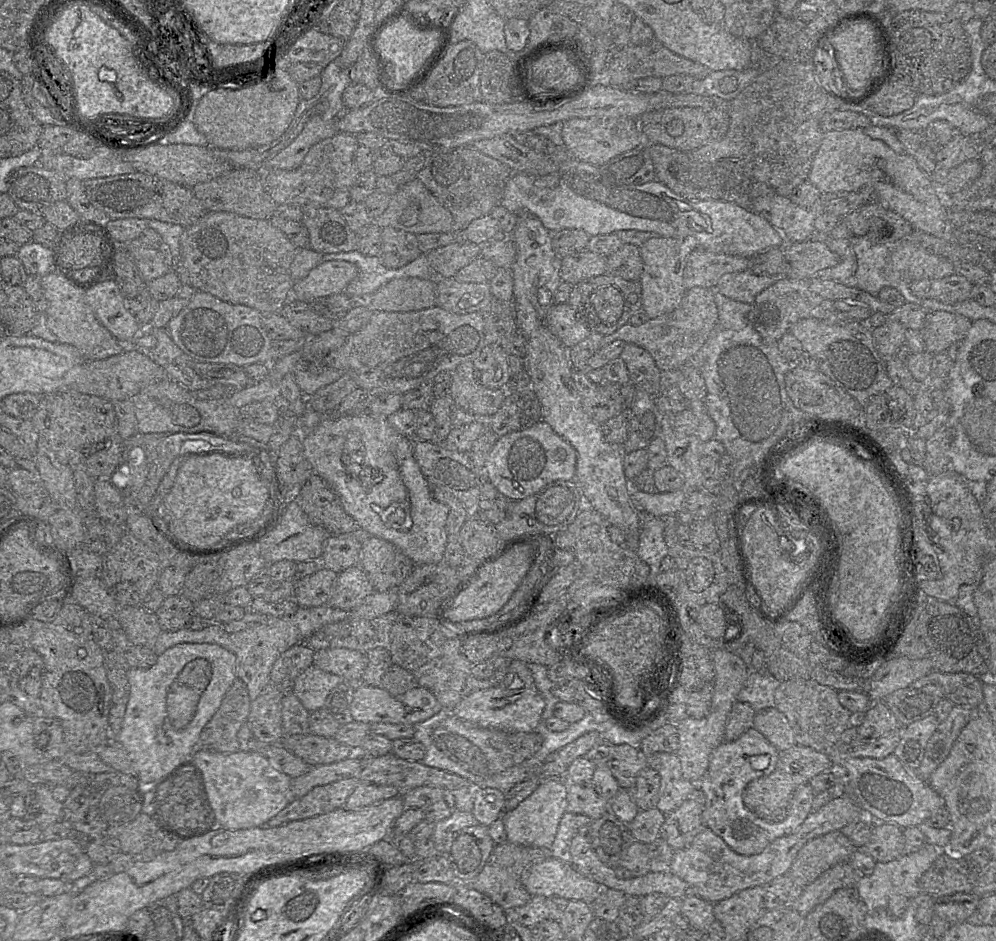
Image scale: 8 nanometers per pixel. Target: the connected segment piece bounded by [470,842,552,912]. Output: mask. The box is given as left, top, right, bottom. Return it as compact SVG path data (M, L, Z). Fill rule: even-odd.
M509 842L496 845L490 859L480 874L470 884L478 892L488 896L505 912L526 905L532 898L522 884L522 873L529 866L552 857L549 848L516 845Z

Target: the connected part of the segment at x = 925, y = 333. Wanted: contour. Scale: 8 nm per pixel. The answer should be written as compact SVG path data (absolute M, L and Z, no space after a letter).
M928 312L924 326L920 330L926 352L932 355L946 352L951 345L966 337L972 324L972 320L957 313Z

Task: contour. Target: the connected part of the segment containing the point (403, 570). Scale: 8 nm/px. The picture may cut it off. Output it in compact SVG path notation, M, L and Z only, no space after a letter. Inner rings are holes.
M375 536L362 543L359 565L375 592L397 589L416 567L398 547Z

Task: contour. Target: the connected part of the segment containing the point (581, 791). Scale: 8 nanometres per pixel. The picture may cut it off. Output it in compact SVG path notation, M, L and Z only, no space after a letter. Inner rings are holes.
M568 783L568 812L575 815L582 814L592 820L597 820L609 811L609 802L600 797L593 787L581 787Z

